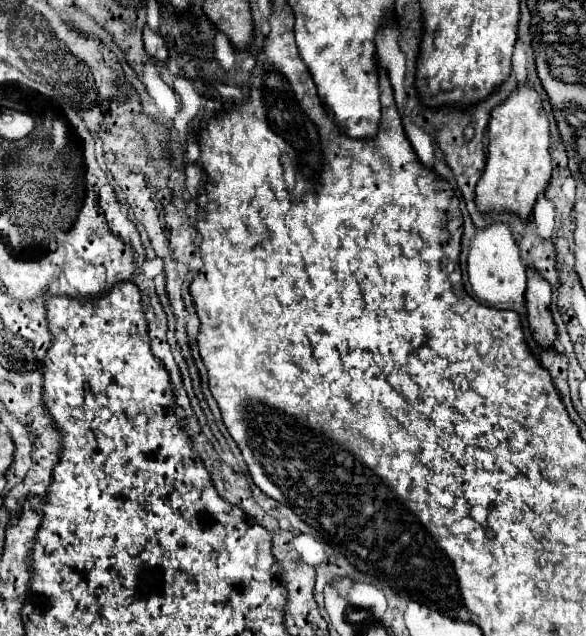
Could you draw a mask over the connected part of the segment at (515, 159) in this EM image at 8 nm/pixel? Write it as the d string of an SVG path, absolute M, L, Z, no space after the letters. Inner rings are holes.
M527 82L517 86L507 102L497 106L489 122L487 166L477 184L475 204L481 214L513 212L521 220L533 214L539 194L545 192L551 178L549 156L549 120L541 108L541 98Z

